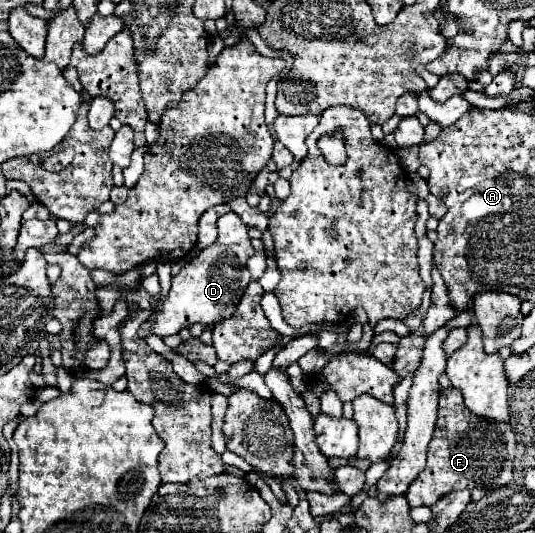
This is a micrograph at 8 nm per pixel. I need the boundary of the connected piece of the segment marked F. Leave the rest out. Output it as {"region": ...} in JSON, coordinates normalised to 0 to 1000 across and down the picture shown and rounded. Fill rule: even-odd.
{"region":[[[839,726],[839,730],[824,730],[821,734],[821,782],[817,782],[817,801],[813,801],[813,812],[809,812],[809,824],[802,831],[802,861],[798,861],[798,876],[779,891],[779,899],[764,910],[764,921],[757,925],[761,940],[768,951],[783,951],[783,947],[813,947],[828,929],[836,929],[839,921],[850,921],[850,917],[929,917],[944,906],[929,906],[929,887],[940,884],[940,869],[944,865],[955,865],[955,876],[959,876],[959,861],[963,861],[963,812],[955,805],[955,797],[944,790],[944,794],[921,794],[914,786],[899,786],[892,790],[892,779],[884,779],[869,760],[865,760],[865,749],[862,749],[862,734],[854,734],[850,726]],[[899,846],[914,850],[918,857],[899,857]]]}

